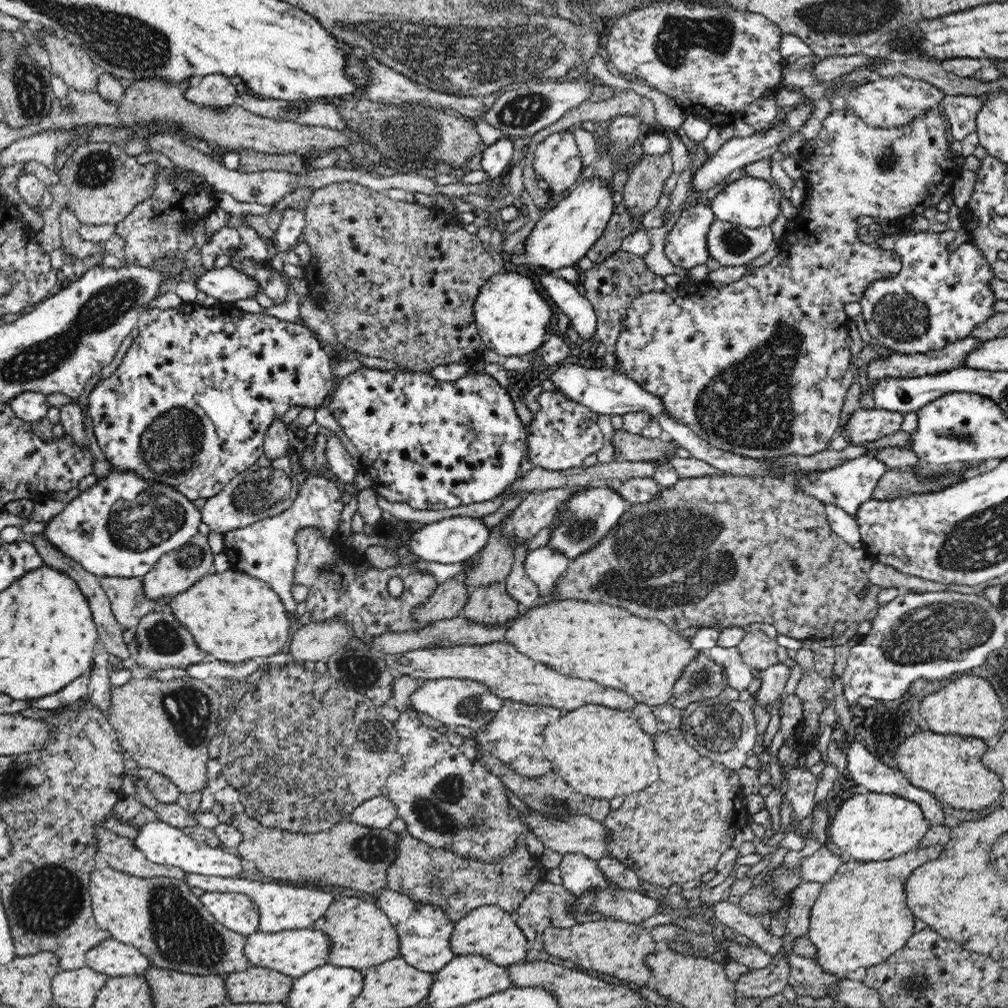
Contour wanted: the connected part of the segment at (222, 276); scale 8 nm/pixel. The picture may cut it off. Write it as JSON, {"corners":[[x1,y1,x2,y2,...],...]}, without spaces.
{"corners":[[226,266,220,270,213,269,194,280,199,294,204,293,219,301,235,303,237,300,252,298,259,285,246,274]]}

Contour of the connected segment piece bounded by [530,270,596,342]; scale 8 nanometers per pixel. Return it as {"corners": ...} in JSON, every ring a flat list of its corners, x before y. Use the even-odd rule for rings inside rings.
{"corners":[[546,270,530,273,536,280,540,278,544,294,548,294,555,306,568,315,580,342,592,340,596,335,596,313,586,296,580,295,575,285,558,278]]}

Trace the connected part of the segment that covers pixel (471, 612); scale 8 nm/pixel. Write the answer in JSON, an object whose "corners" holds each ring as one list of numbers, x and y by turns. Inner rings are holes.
{"corners":[[504,582,470,590,464,617,483,626,504,626,520,616,522,607,506,593]]}

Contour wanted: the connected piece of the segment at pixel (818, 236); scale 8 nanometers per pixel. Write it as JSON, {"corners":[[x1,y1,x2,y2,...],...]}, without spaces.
{"corners":[[848,108,832,110,824,120,818,135,804,143,800,150,799,168,802,178,809,186,809,196,803,209,800,210,799,218,791,223,788,231,782,238,778,255,762,267,755,268,744,278,728,284,726,287,711,286,700,296,688,296,688,298,676,298,672,300,672,294,662,292,646,292,636,296,630,306,626,308,622,328,614,344,614,355,623,372,634,382,637,382,644,390,657,396,664,409,673,420,687,426,716,448,746,456,750,458,775,459,781,456,810,456,817,452,830,448,834,432,840,426,840,410,844,404,844,396,852,382,850,371,850,343,847,326,850,317,844,311,844,305,848,302,859,302,864,290,876,280,894,279,902,270,902,259,895,251,886,251,878,243,862,243,858,239,858,216,878,218,878,220,902,220,922,216,927,208,938,207,940,202,951,195,952,185,962,174,963,166,957,163,951,145,954,139,949,141,946,130,946,116,938,108,926,110,922,116,916,116,908,124,896,126,896,128,878,128,866,124,860,116]]}

